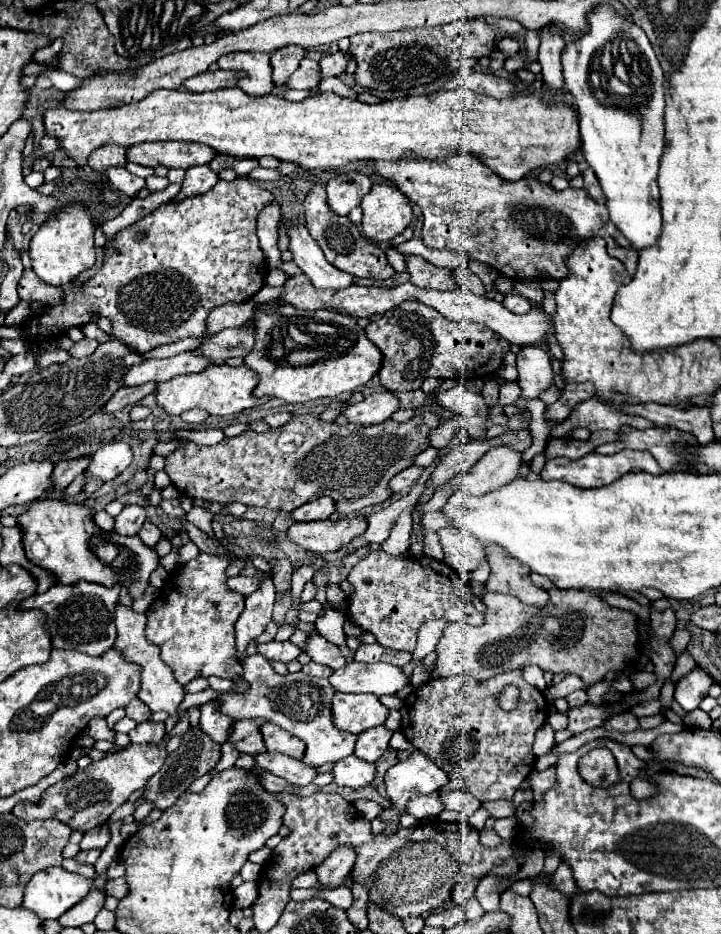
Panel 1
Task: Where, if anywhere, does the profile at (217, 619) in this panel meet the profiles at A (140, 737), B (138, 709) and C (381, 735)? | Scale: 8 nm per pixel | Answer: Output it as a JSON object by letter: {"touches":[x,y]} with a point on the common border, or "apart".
{"A":"apart","B":"apart","C":"apart"}

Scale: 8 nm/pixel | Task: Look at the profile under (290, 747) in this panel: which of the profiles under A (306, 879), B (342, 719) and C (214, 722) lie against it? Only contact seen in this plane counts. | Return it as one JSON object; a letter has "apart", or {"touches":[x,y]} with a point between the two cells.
{"A":"apart","B":"apart","C":"apart"}

